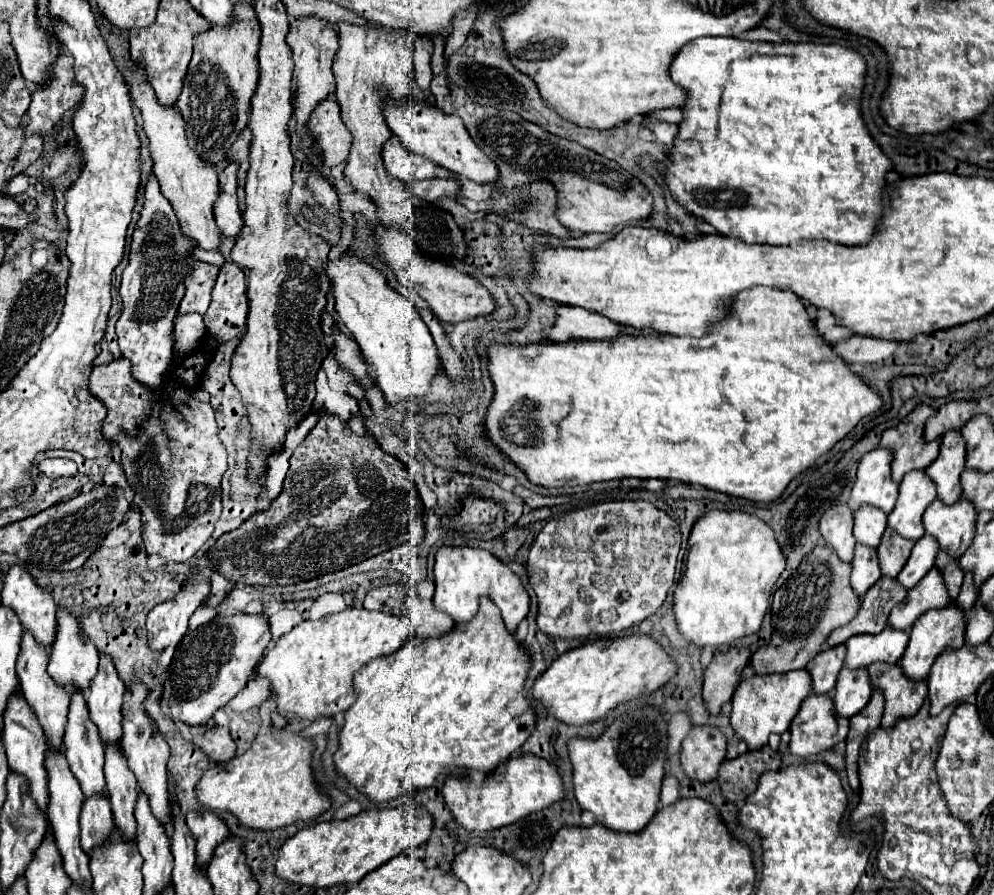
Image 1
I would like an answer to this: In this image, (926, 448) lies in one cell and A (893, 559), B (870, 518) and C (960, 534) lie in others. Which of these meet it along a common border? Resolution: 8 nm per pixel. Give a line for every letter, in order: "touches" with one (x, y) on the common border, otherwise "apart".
A: apart
B: apart
C: apart

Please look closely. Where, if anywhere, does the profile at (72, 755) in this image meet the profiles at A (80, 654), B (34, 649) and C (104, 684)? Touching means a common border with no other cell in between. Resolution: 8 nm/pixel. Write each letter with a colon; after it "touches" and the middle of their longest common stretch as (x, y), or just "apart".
A: touches (77, 690)
B: touches (65, 723)
C: touches (92, 720)

